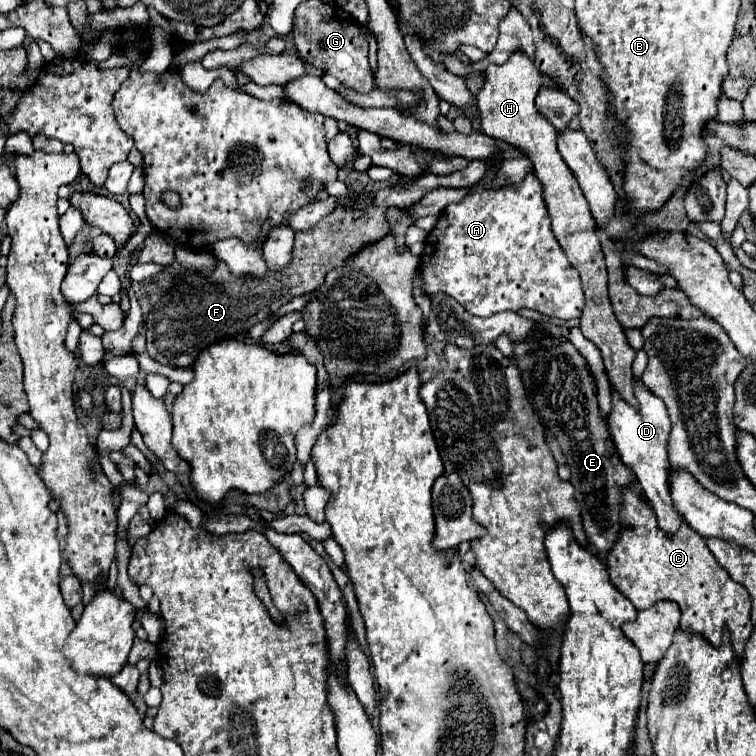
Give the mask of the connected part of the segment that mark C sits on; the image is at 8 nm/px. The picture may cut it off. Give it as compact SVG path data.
M633 485L619 489L619 503L623 513L623 529L611 553L607 553L607 569L611 583L635 605L635 609L649 609L655 601L669 599L681 607L681 629L701 633L711 645L721 643L723 627L730 633L735 655L743 657L743 645L751 635L751 597L743 585L733 581L729 573L717 565L713 553L699 533L687 523L677 533L667 537L655 521L651 505L635 491Z

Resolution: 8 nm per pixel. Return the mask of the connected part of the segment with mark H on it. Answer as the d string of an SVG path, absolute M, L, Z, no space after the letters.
M513 53L503 65L489 65L483 73L485 73L485 85L477 93L481 131L489 137L501 139L517 149L523 149L523 153L533 163L535 175L541 181L543 191L545 191L545 203L549 209L553 233L559 245L563 247L565 255L569 257L571 265L577 269L583 283L585 309L583 309L579 327L583 335L589 341L593 341L597 349L601 351L609 383L617 389L617 393L627 403L637 405L637 399L631 387L633 383L631 363L635 359L635 351L629 347L623 327L613 315L613 307L607 297L607 269L605 269L605 257L603 257L599 239L595 235L595 219L577 185L577 179L573 177L569 167L563 163L557 151L557 129L535 107L535 97L539 93L539 87L543 85L543 75L537 69L535 61L527 57L527 53Z

